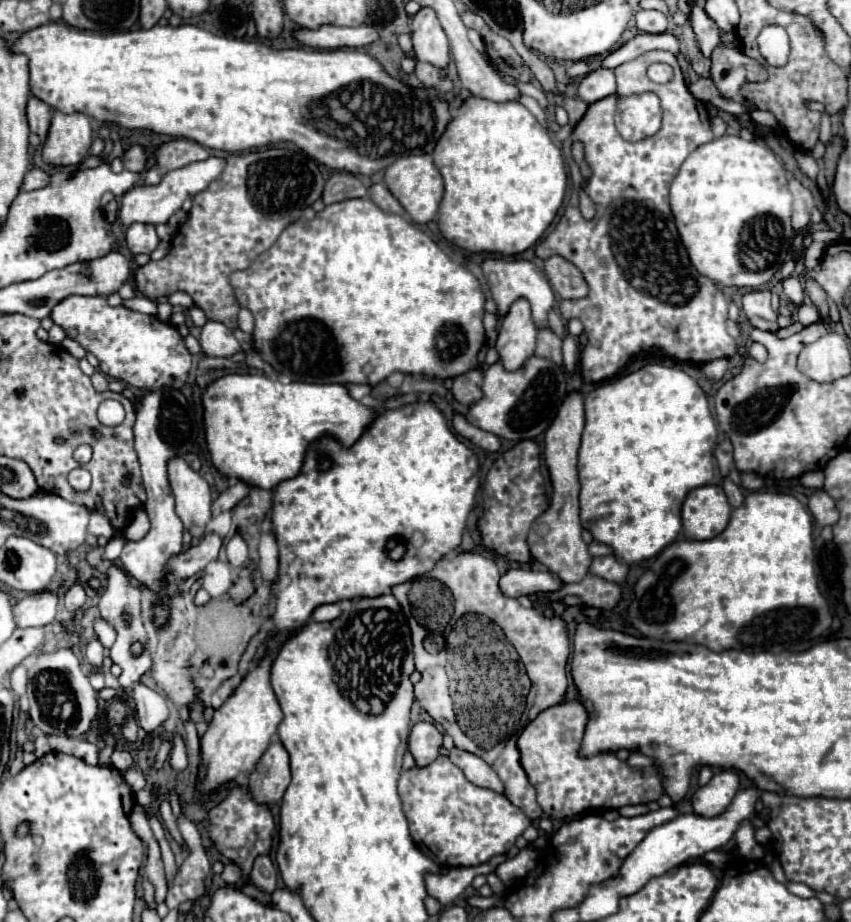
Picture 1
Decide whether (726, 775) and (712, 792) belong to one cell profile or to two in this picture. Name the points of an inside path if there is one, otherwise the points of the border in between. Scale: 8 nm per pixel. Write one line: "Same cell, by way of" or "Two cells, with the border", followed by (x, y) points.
Same cell, by way of (724, 789)

